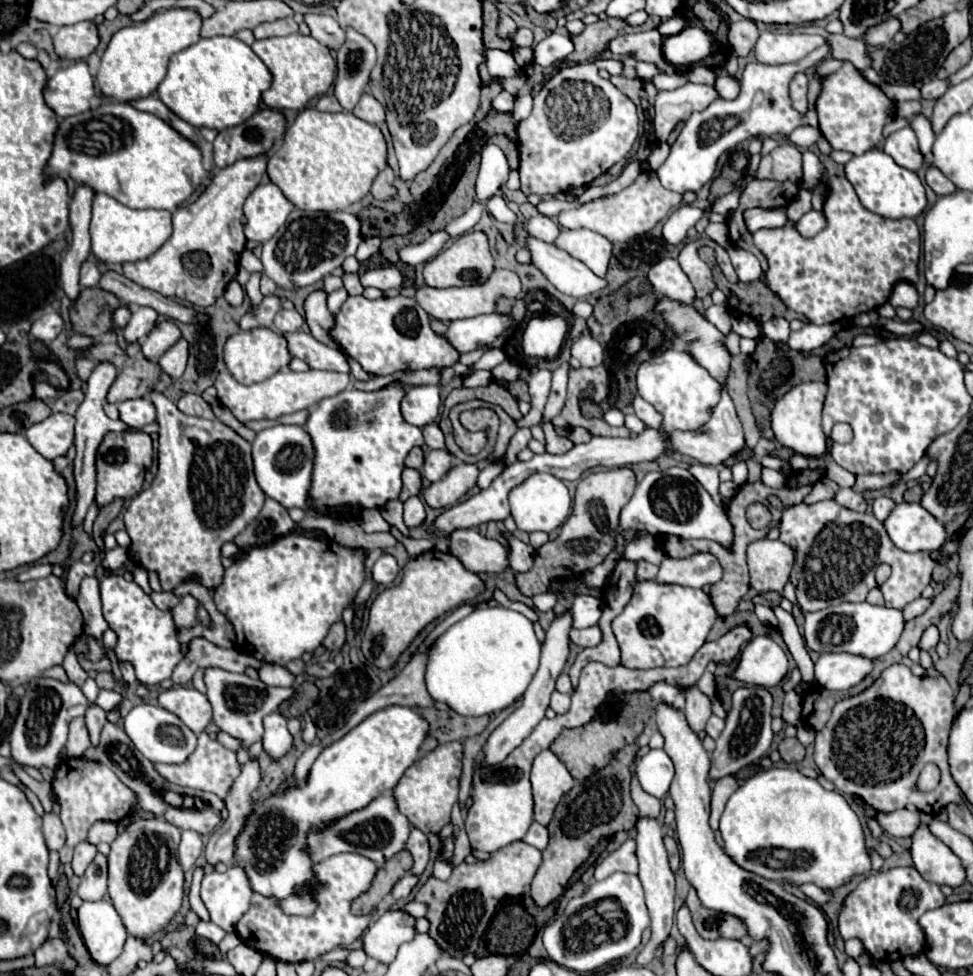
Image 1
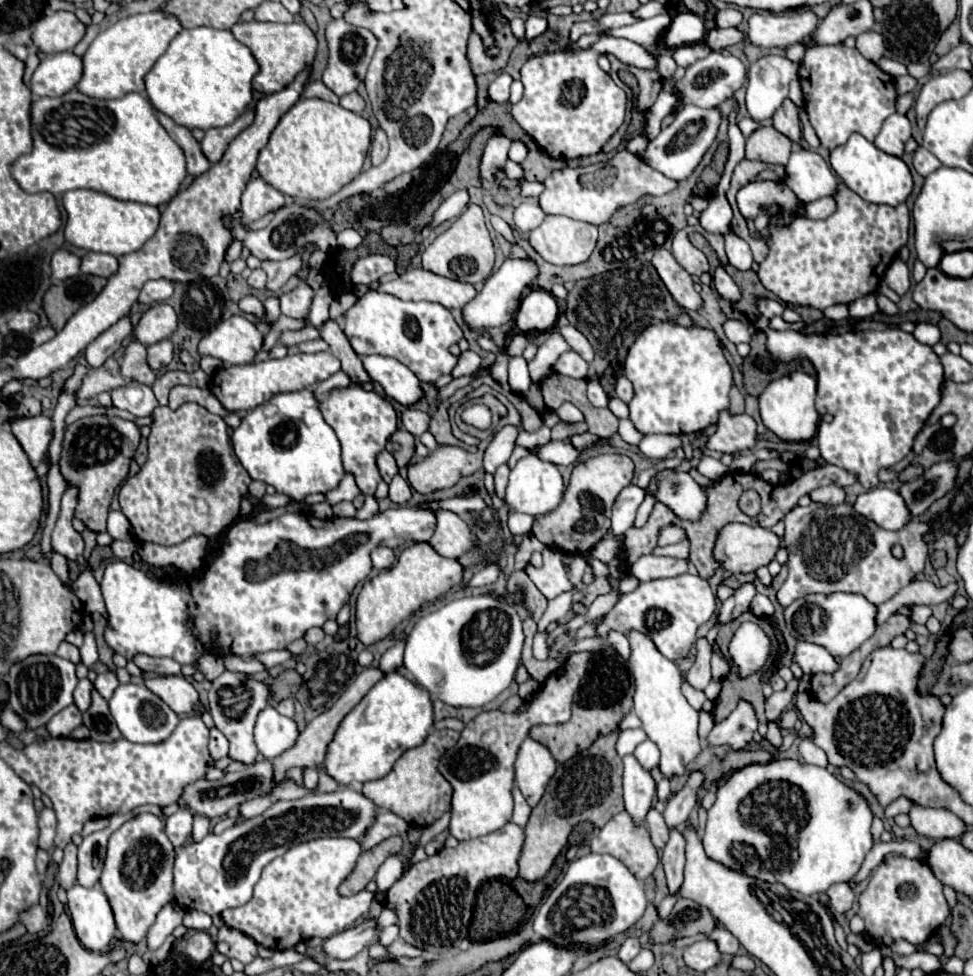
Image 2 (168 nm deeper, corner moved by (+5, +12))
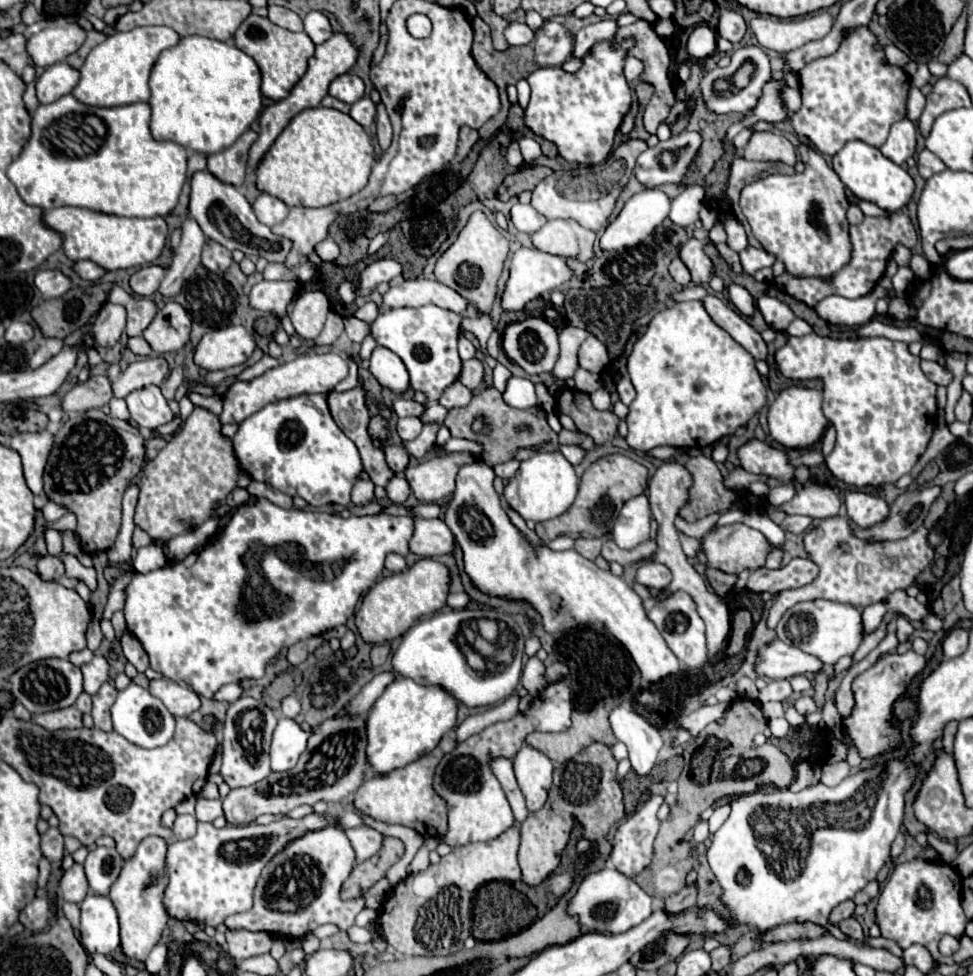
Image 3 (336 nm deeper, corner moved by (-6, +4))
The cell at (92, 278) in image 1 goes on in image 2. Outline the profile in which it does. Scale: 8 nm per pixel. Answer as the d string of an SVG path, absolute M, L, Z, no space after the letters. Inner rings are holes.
M57 250L51 258L51 278L67 280L71 276L79 274L79 258L67 250Z

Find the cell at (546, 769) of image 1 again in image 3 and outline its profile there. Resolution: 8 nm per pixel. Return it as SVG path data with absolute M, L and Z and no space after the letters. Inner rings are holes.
M524 744L518 756L514 758L514 772L518 786L526 798L530 812L540 810L548 800L548 790L552 786L554 766L546 754Z

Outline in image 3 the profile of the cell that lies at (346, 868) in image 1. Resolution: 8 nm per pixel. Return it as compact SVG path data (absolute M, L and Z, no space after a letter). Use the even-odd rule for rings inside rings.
M326 828L322 832L310 832L310 836L304 836L302 840L294 840L294 844L286 848L286 852L274 856L274 860L270 860L270 864L262 870L258 888L254 890L254 906L250 908L250 912L228 916L224 924L232 930L244 928L250 932L268 932L280 940L304 938L306 934L314 932L322 924L334 924L338 926L338 930L346 932L356 924L358 912L364 910L364 902L344 902L340 898L340 888L344 880L350 876L350 872L354 870L354 862L356 862L356 852L342 830Z

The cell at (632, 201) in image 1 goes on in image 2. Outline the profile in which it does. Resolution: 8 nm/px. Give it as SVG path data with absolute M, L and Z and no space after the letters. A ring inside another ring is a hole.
M623 148L609 162L597 162L581 168L567 166L563 170L555 170L543 180L543 186L545 190L539 196L539 206L545 214L563 214L573 220L583 220L599 226L607 222L619 206L635 202L643 194L653 194L653 196L667 194L677 186L677 182L653 170L639 156Z

